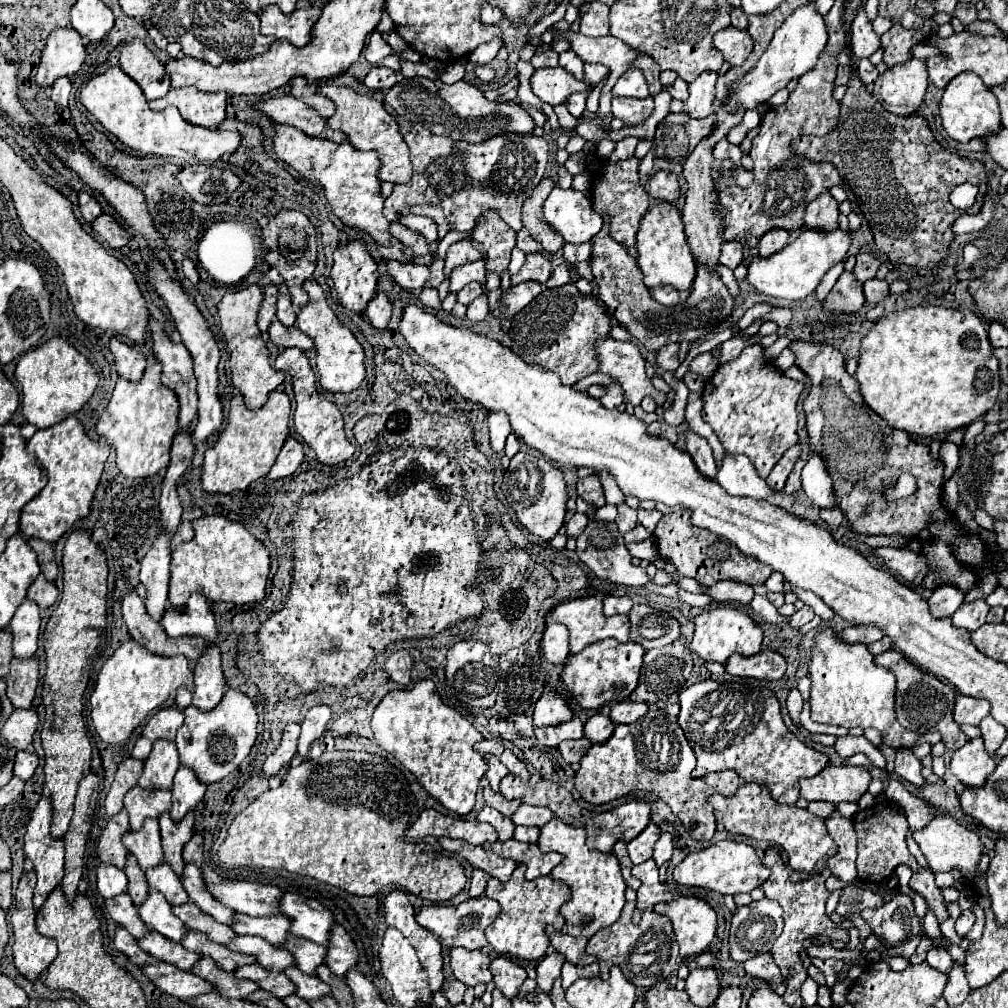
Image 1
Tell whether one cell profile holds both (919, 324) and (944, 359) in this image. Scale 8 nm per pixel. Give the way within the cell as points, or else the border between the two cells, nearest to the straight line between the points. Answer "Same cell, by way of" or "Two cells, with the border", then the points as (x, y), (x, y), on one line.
Same cell, by way of (928, 345)

